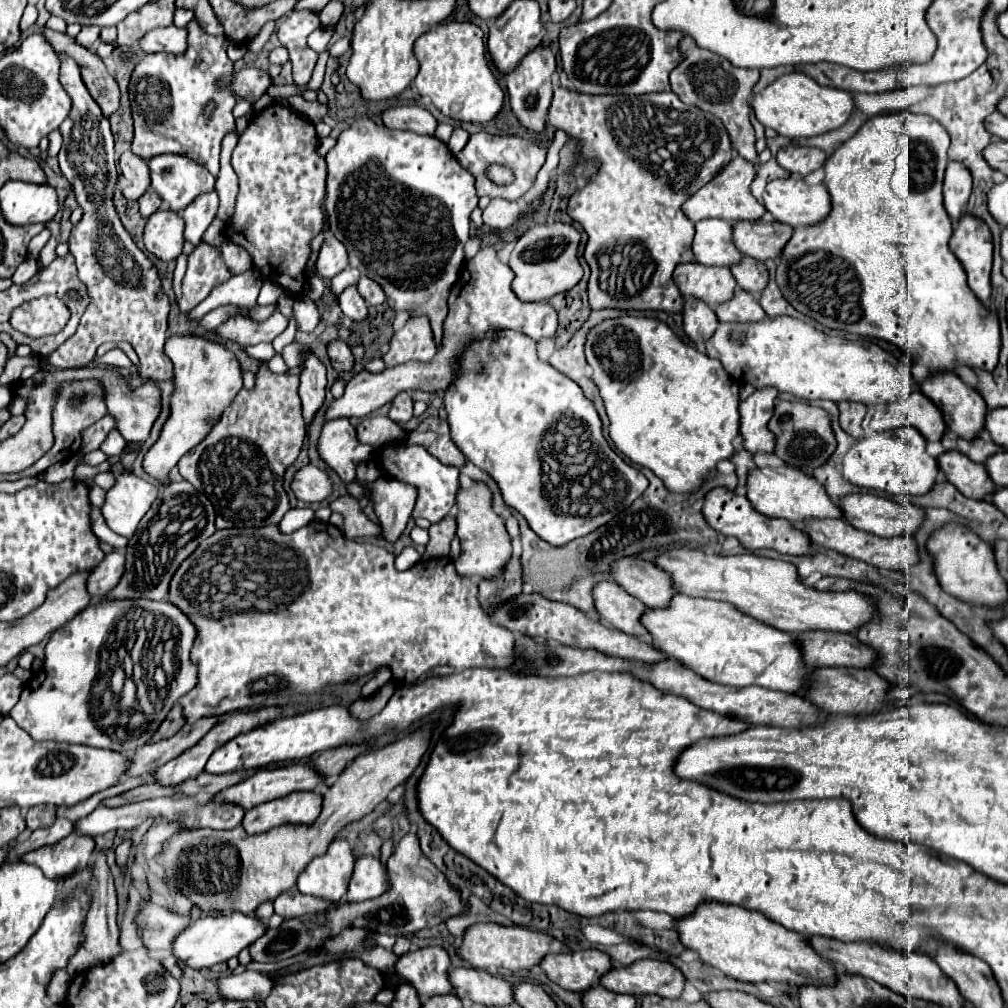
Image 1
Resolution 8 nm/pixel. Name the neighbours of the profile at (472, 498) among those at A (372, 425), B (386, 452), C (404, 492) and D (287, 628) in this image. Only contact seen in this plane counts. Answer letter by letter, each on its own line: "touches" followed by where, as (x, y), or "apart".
A: apart
B: touches (456, 494)
C: apart
D: touches (458, 571)

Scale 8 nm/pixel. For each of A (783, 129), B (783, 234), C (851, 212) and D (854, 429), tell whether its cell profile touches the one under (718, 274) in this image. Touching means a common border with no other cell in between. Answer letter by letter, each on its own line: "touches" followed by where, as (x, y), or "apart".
A: apart
B: apart
C: apart
D: apart

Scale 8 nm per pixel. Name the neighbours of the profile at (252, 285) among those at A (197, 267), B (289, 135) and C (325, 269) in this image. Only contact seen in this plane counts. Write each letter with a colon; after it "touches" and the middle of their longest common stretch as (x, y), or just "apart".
A: touches (209, 294)
B: touches (258, 272)
C: apart

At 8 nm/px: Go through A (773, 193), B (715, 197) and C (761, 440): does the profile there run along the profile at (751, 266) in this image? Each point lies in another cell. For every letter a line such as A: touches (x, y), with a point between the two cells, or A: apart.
A: apart
B: apart
C: apart

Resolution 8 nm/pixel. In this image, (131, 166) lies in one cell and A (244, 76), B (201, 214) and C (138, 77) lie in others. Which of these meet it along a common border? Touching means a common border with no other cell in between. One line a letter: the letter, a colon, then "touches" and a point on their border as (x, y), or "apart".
A: apart
B: apart
C: touches (138, 155)

